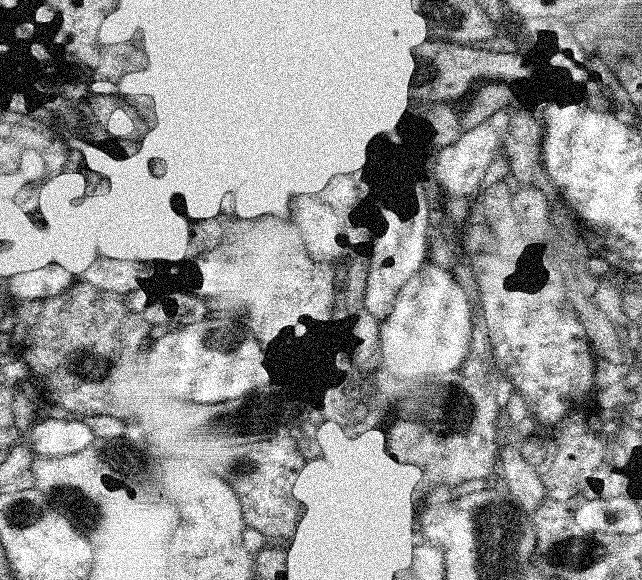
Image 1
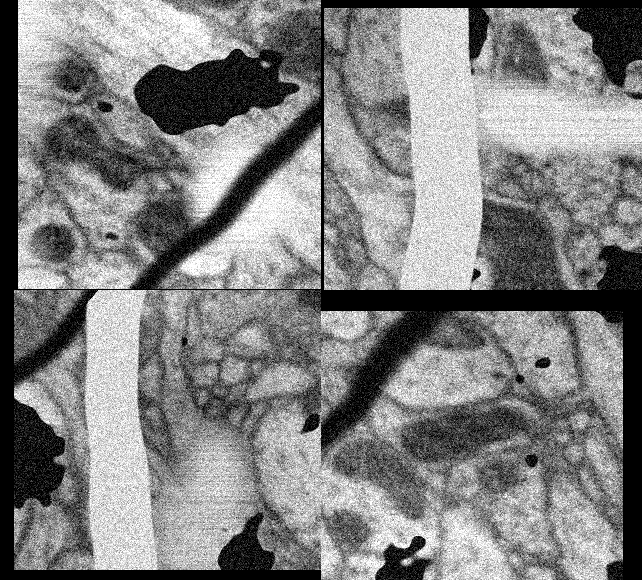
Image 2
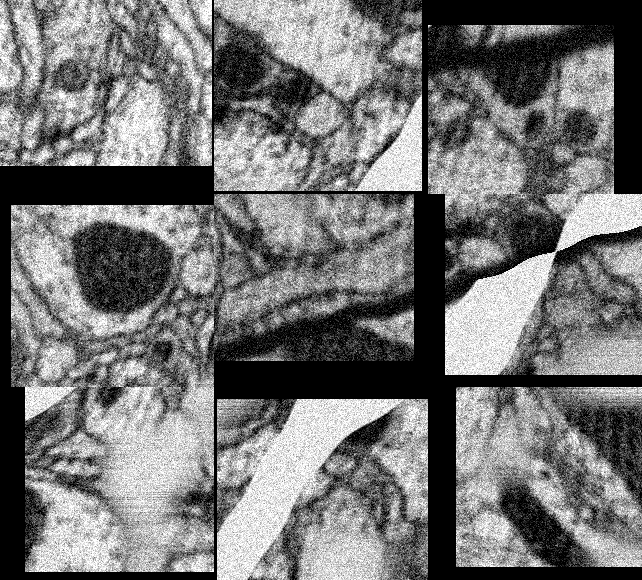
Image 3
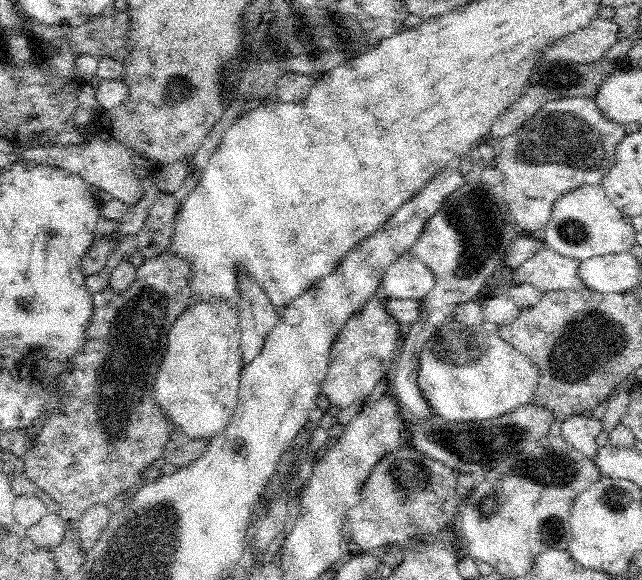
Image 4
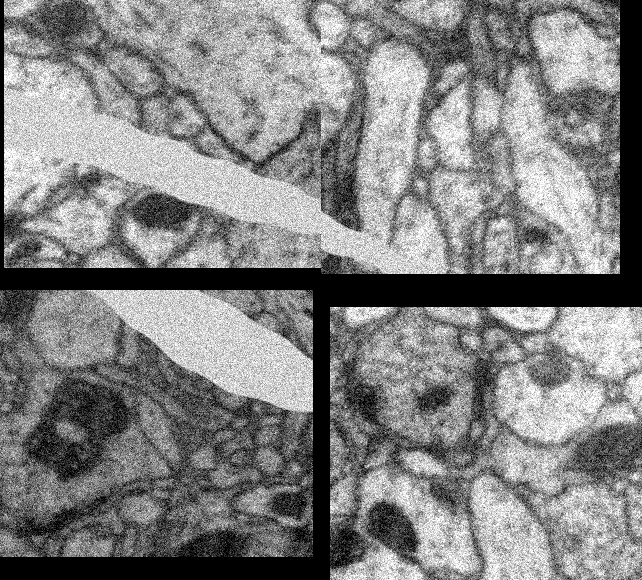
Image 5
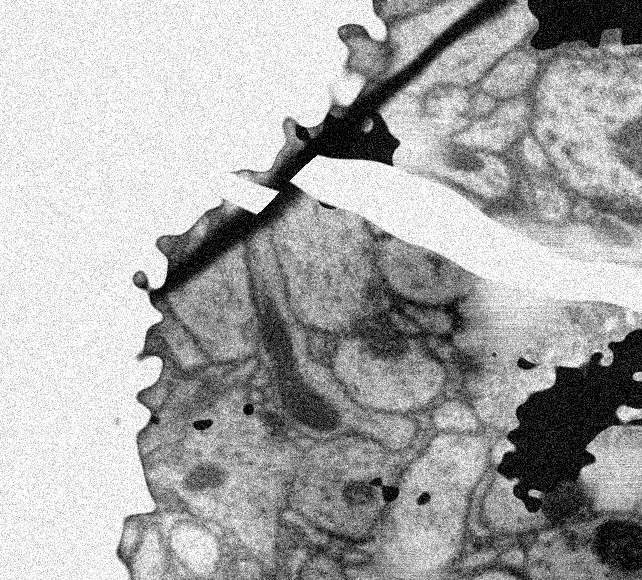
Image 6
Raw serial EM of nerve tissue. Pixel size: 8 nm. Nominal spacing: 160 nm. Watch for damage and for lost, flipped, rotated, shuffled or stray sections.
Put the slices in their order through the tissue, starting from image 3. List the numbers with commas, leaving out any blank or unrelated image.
3, 6, 5, 1, 2, 4

